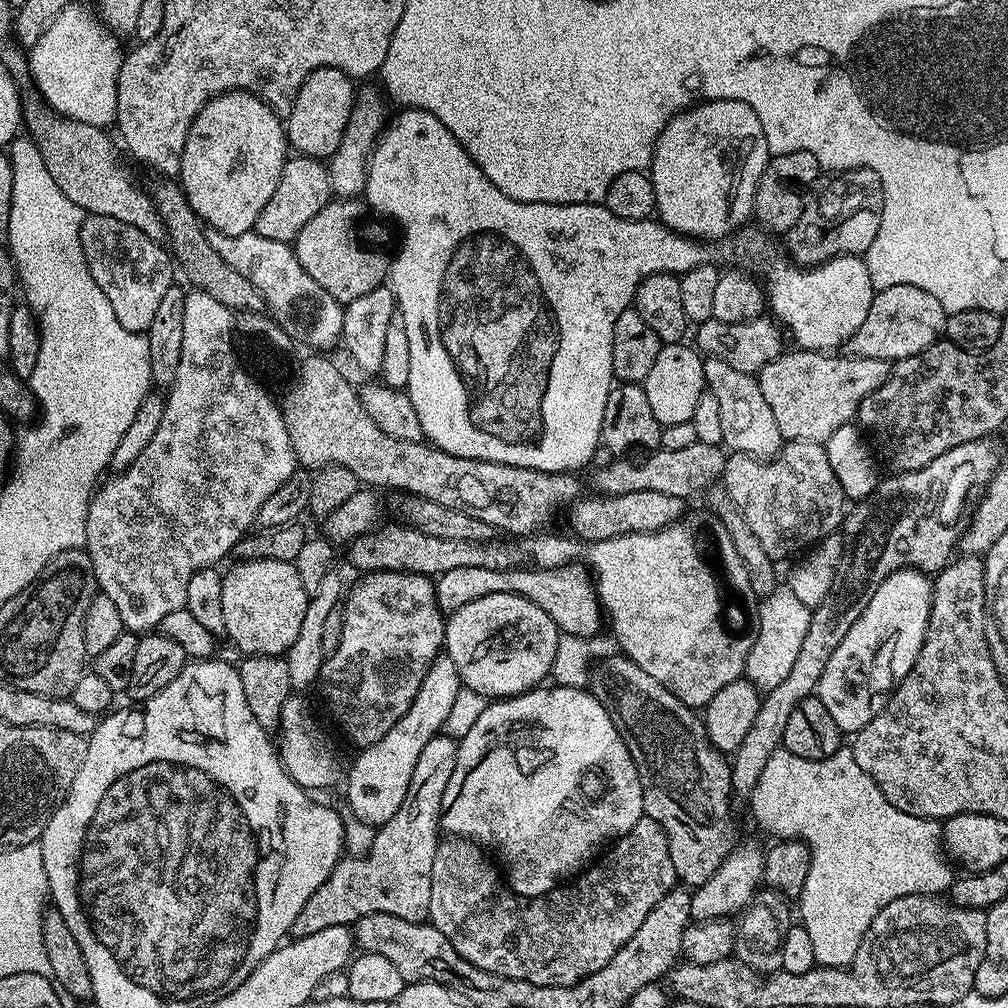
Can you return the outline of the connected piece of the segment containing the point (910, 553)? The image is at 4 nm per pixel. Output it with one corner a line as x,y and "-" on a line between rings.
988,438
966,442
962,446
954,446
954,450
946,450
942,458
934,458
934,462
930,462
930,466
922,466
922,470
888,474
892,476
885,475
876,485
871,496
857,503
853,507
856,509
853,512
851,509
845,515
842,525
844,557
838,566
834,582
830,586
830,594
826,594
826,598
822,598
822,602
816,608
811,609
809,630
799,649
798,658
795,659
794,666
790,669
790,674
786,675
778,686
767,691
767,694
761,699
758,714
754,714
754,726
750,726
746,738
742,738
742,746
738,746
738,750
731,757
732,790
737,797
751,797
752,791
758,784
758,778
762,776
763,767
766,766
766,762
770,762
770,754
774,754
776,749
784,743
786,722
790,719
794,706
798,706
798,702
802,702
819,689
822,670
826,670
826,662
830,662
830,654
838,650
850,626
854,626
854,622
862,618
862,610
866,610
870,598
874,598
874,590
878,590
878,586
882,586
884,579
894,574
899,568
915,568
925,574
935,574
953,559
952,548
954,552
960,543
962,521
969,511
968,500
975,501
983,493
992,481
996,469
1002,463
1000,452
991,444
992,442

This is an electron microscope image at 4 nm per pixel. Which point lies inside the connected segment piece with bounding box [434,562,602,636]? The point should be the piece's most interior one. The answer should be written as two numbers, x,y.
457,588

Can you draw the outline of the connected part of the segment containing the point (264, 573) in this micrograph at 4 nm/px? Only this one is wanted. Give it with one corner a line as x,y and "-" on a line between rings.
242,560
233,565
229,572
223,573
222,582
222,615
226,621
224,631
227,639
232,639
244,656
284,656
298,639
310,595
302,586
302,578
298,578
295,563
287,560

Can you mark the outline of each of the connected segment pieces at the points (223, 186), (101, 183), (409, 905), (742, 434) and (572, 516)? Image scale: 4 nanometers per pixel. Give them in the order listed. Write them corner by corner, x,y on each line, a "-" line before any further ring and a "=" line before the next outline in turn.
223,92
221,96
208,100
206,106
202,106
202,110
196,115
194,122
190,126
188,137
186,138
186,146
180,155
178,183
183,188
190,206
196,211
196,215
200,217
208,228
218,230
227,236
230,234
246,234
255,229
258,214
262,214
262,206
266,206
266,202
270,202
270,194
274,194
274,190
278,190
280,176
284,173
284,163
288,160
289,155
290,145
286,135
285,121
276,115
275,110
266,101
259,100
253,92
=
35,99
23,101
22,124
27,135
35,140
42,162
46,162
46,170
50,170
50,178
54,178
54,182
58,182
58,190
62,190
62,194
66,194
66,198
70,198
70,202
74,202
74,206
78,206
87,215
118,218
118,222
126,222
130,226
142,230
142,234
146,234
151,240
163,241
165,239
164,223
160,221
156,203
153,202
147,191
143,192
136,185
131,170
124,165
125,157
122,155
117,141
115,139
112,141
107,136
109,133
105,129
90,126
86,122
69,120
53,112
43,99
=
438,734
422,746
422,754
418,754
418,763
414,766
414,774
410,777
410,790
406,790
406,798
402,806
398,806
398,814
390,818
390,822
379,825
375,829
373,844
363,855
345,855
334,866
330,878
310,894
306,906
294,918
291,935
293,937
325,932
330,926
352,926
366,914
394,914
394,918
406,918
406,922
425,923
430,914
430,882
432,867
436,857
438,841
442,836
440,807
442,794
446,794
446,782
450,782
450,774
454,774
454,766
458,758
458,744
447,734
=
709,356
704,362
704,383
707,391
718,398
723,445
729,451
745,453
756,460
771,460
781,451
784,435
778,430
778,422
774,422
774,413
762,395
759,379
753,373
734,370
734,366
722,362
722,358
=
638,490
630,494
618,494
617,496
605,496
603,494
585,495
567,509
568,524
571,535
585,542
593,540
605,540
606,538
618,538
631,532
657,532
667,526
675,524
681,519
684,512
685,497
671,496
670,494
654,494
654,490

